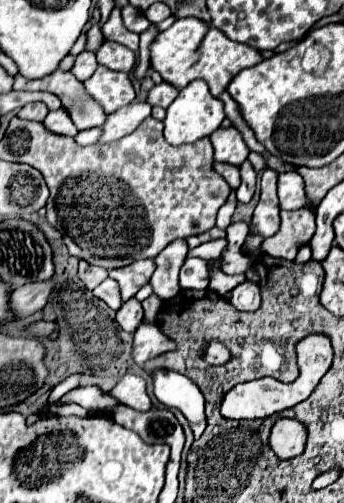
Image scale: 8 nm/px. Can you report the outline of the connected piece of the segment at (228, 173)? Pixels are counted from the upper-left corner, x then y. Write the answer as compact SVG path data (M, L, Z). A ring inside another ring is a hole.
M215 162L213 168L215 168L217 174L221 174L221 176L227 180L227 184L229 184L231 188L237 188L237 186L239 186L239 180L235 180L235 178L239 178L239 166L223 164L223 162Z

